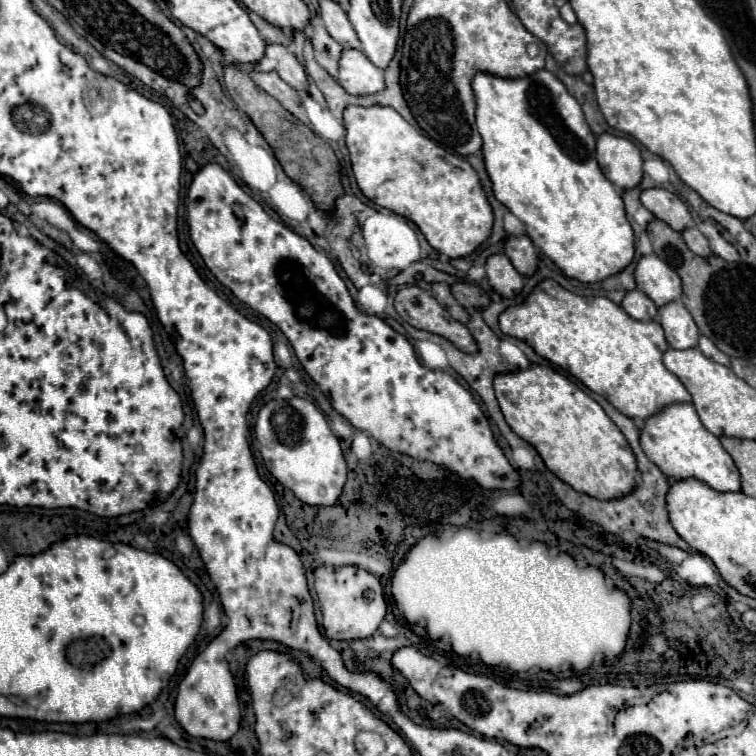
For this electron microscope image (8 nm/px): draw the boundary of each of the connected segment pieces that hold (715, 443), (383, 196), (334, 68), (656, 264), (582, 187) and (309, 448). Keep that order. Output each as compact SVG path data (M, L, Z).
M672 403L644 421L640 429L640 447L666 477L696 477L716 491L740 491L740 475L732 457L724 451L718 437L712 435L698 419L690 403Z
M350 105L344 111L346 123L346 147L350 151L352 171L360 191L370 199L376 201L378 207L390 209L406 219L410 219L426 241L440 253L450 259L470 255L488 235L492 229L492 207L480 187L478 175L472 167L460 169L446 159L446 151L434 143L432 139L420 135L400 113L386 105Z
M314 25L314 35L312 35L312 45L314 45L314 55L316 61L330 73L338 73L338 57L342 53L342 45L336 43L322 25Z
M656 253L640 257L634 269L634 279L636 287L644 291L656 305L676 301L682 295L682 281L678 273Z
M538 69L538 71L534 71L530 75L522 75L522 77L500 77L500 75L494 75L494 73L476 71L474 77L472 77L472 91L474 91L474 97L476 97L476 127L478 127L478 135L482 137L484 167L486 167L488 179L492 183L494 197L502 205L506 205L526 225L526 233L532 239L532 243L536 245L536 249L542 251L546 257L550 257L568 277L584 281L584 283L596 283L596 281L602 281L602 279L622 271L634 257L632 227L626 219L624 203L622 203L622 197L620 197L618 189L614 187L614 183L610 183L604 177L604 173L600 171L600 167L596 163L596 135L588 127L588 123L584 119L584 113L578 107L578 101L574 99L574 95L570 95L570 91L566 91L564 83L546 69Z
M302 397L268 401L258 413L254 431L268 471L302 503L328 507L338 501L346 483L346 461L336 435L314 403Z

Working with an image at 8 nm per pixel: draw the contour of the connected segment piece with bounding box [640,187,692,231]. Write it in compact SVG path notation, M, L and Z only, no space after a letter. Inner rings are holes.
M644 189L640 193L640 203L652 211L654 217L666 221L674 231L682 231L692 221L688 207L668 189Z

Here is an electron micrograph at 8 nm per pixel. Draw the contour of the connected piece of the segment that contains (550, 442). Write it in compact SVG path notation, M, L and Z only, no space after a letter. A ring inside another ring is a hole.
M530 365L528 369L496 373L494 391L506 423L540 453L558 479L596 499L614 499L636 487L636 459L624 435L574 381L546 365Z

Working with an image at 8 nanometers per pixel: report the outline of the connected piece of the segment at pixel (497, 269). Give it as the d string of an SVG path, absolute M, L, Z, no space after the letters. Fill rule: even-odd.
M492 255L486 259L486 277L492 289L504 297L514 297L520 293L524 277L514 269L510 259L502 255Z

